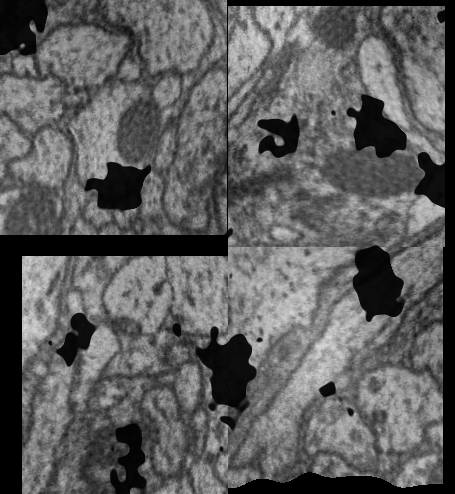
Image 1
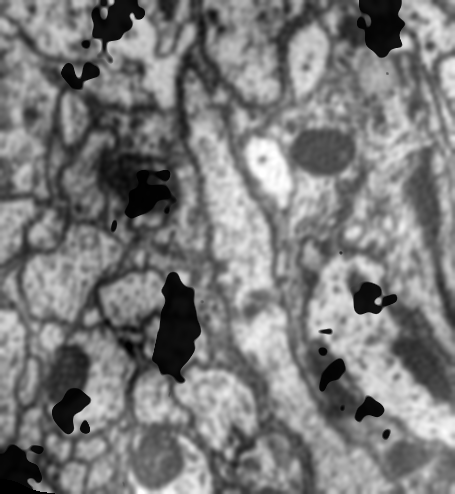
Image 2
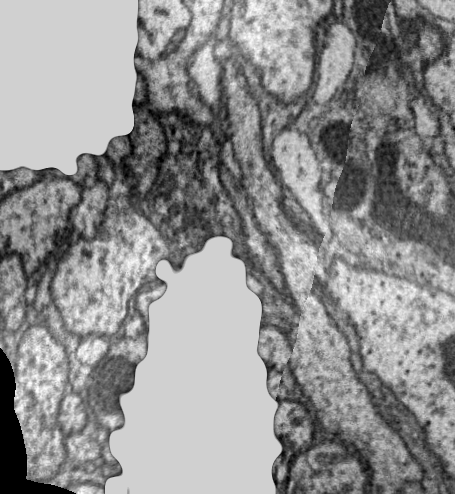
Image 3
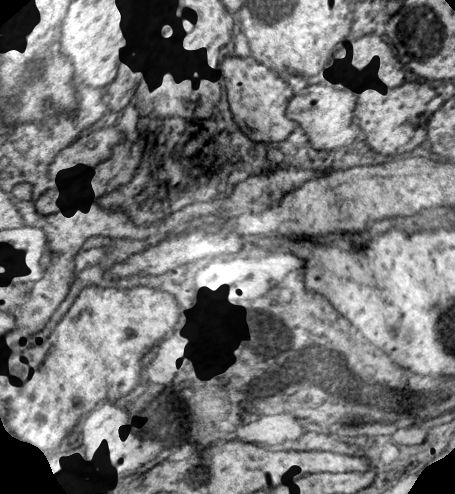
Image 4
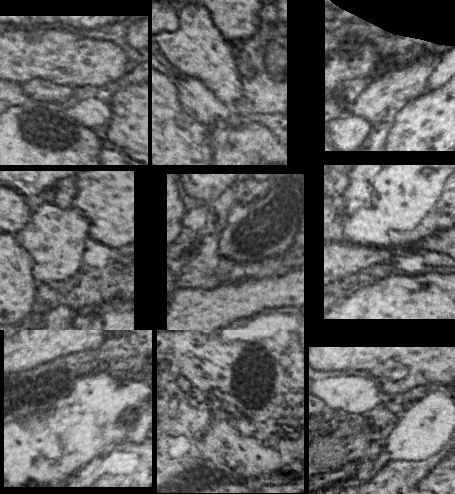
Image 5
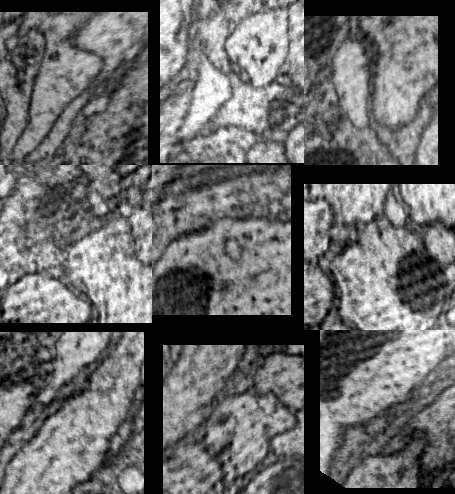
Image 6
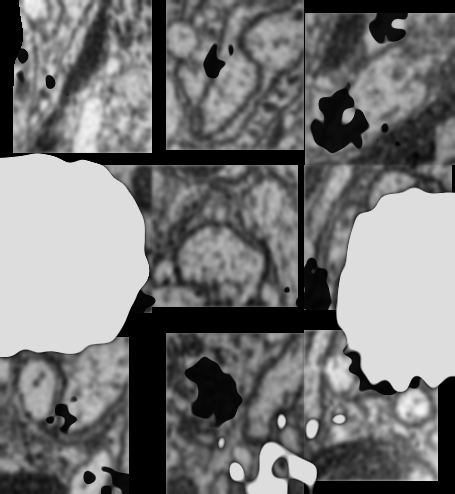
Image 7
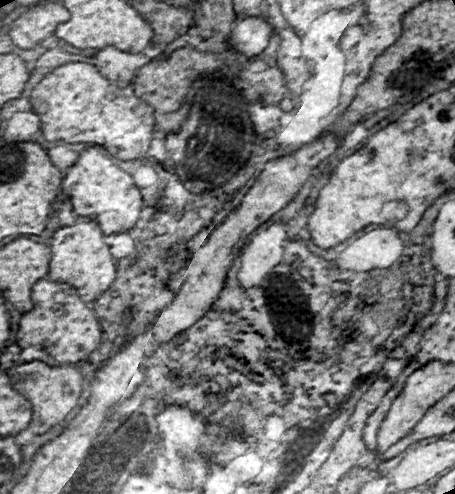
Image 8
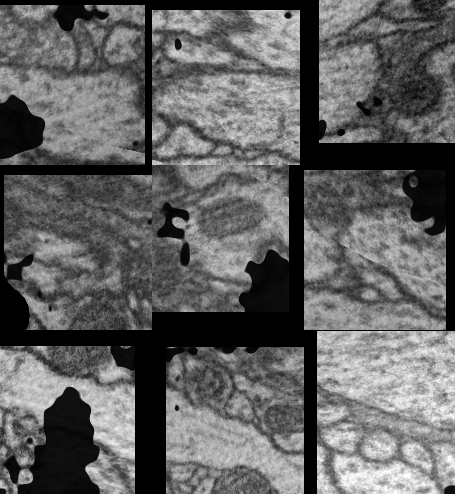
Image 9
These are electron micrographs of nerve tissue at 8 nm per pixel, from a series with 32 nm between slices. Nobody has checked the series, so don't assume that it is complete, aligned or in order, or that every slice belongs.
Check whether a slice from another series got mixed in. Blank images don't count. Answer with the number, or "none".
9

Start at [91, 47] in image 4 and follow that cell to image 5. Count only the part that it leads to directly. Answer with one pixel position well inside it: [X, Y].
[198, 47]

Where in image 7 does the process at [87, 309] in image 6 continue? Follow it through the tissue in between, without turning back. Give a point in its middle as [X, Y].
[234, 272]

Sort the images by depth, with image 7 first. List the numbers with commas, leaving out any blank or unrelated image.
7, 8, 5, 2, 1, 6, 3, 4

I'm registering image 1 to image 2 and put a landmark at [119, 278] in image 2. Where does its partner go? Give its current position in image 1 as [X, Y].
[103, 30]

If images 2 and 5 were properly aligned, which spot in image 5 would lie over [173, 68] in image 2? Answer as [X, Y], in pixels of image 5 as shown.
[375, 242]

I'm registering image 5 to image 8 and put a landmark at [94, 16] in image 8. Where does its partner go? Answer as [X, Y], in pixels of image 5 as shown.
[197, 42]

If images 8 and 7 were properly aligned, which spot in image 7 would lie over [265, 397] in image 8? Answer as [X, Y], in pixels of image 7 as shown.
[138, 60]

